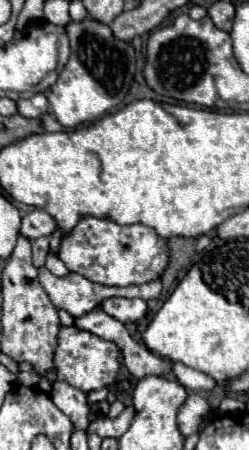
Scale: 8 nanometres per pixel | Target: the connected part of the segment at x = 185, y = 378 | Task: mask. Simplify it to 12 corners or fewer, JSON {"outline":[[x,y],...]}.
{"outline":[[173,363],[173,373],[191,391],[211,391],[217,385],[209,375]]}

